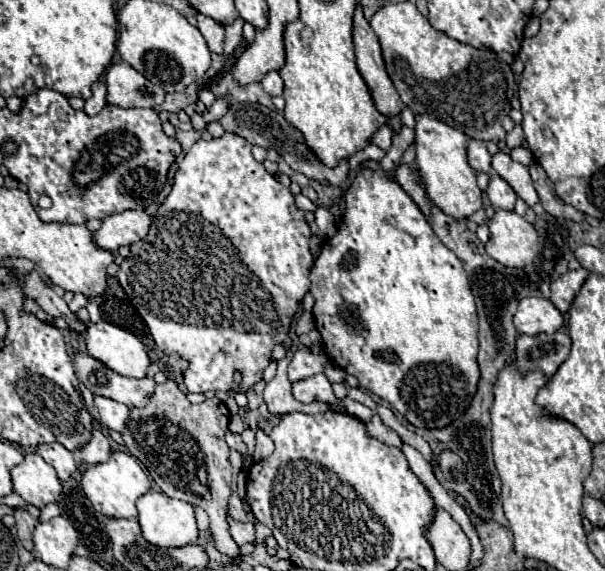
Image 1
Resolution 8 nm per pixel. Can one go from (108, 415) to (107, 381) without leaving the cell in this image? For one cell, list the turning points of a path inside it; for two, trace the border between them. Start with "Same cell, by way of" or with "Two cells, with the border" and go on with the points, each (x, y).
Two cells, with the border (95, 395), (101, 395), (101, 397), (108, 397), (109, 399), (113, 399), (113, 401), (118, 401), (119, 403), (127, 405), (127, 407), (130, 408)

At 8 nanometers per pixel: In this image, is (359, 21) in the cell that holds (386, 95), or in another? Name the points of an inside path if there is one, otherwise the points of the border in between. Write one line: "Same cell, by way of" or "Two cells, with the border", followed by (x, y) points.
Same cell, by way of (373, 71)

